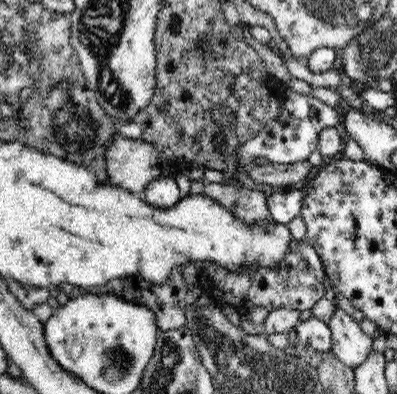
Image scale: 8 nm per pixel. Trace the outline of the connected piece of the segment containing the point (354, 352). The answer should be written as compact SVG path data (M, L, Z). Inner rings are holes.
M335 299L332 301L336 310L327 324L332 335L331 351L346 366L354 369L373 351L373 338L362 332L359 323L340 309Z

